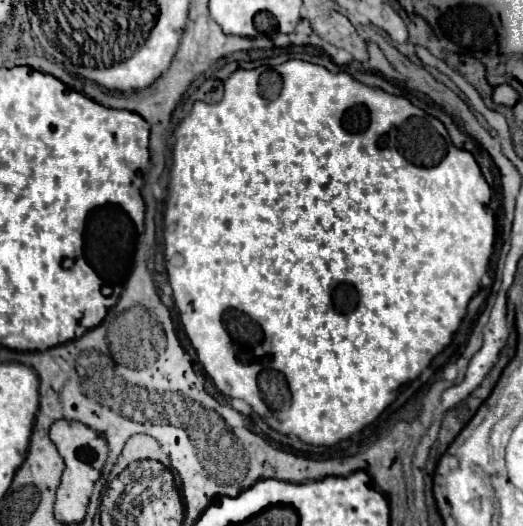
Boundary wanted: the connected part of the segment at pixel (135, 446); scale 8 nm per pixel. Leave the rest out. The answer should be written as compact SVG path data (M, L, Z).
M134 434L134 436L126 442L126 446L124 446L124 450L122 450L122 454L120 454L120 458L116 460L116 464L114 464L114 468L112 468L112 476L118 476L130 462L144 460L144 458L158 460L158 462L162 462L164 466L170 466L170 460L168 460L168 456L162 452L158 440L154 440L154 438L148 436L148 434Z

